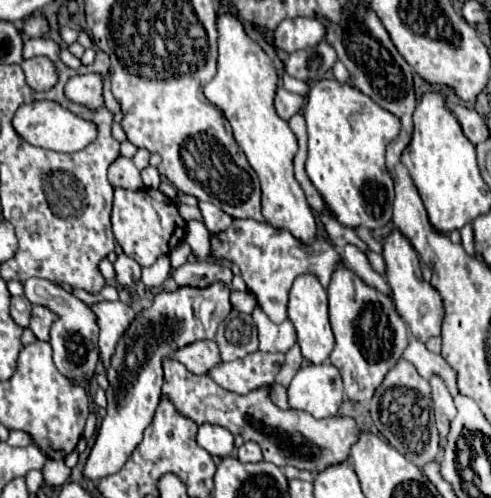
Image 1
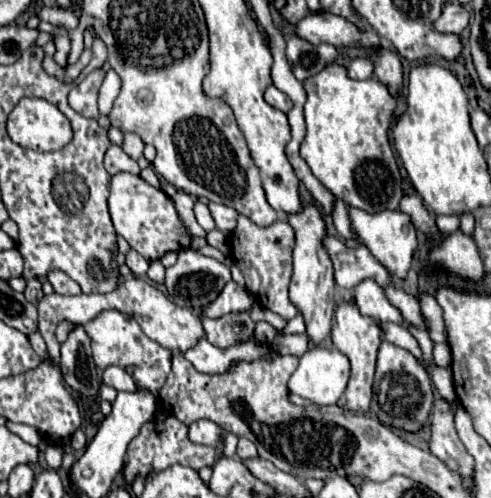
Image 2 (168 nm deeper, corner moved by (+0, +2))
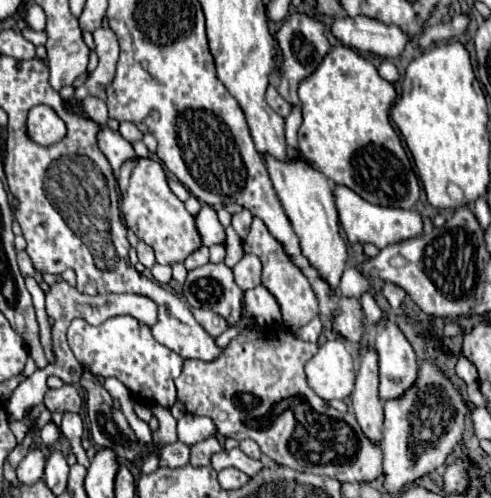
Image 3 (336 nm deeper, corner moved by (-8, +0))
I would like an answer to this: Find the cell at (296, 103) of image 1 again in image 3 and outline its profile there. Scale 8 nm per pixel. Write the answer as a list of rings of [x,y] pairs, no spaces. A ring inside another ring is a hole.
[[[272,82],[270,86],[268,86],[268,92],[266,92],[266,102],[270,104],[270,108],[274,110],[274,112],[278,112],[282,118],[286,118],[288,114],[290,114],[290,110],[292,110],[292,106],[278,94],[278,90],[276,90],[276,82]]]

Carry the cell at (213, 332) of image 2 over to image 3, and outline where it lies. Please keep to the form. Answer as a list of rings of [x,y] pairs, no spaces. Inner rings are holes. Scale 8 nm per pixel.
[[[196,308],[196,310],[192,310],[192,314],[194,314],[194,318],[198,320],[198,324],[212,336],[212,338],[218,338],[222,332],[226,332],[228,330],[228,322],[224,320],[224,318],[220,318],[216,312],[212,312],[212,310],[200,310],[200,308]]]

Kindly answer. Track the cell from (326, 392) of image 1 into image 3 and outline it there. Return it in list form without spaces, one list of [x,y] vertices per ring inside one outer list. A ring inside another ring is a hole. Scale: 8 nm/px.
[[[328,340],[306,364],[308,386],[324,400],[344,400],[354,390],[354,358],[340,340]]]

